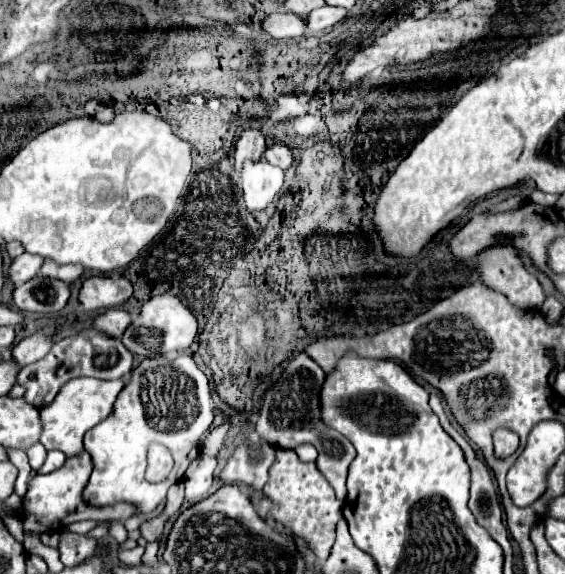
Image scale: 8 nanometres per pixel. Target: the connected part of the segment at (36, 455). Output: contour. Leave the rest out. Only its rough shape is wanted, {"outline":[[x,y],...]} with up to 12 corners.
{"outline":[[34,443],[26,453],[30,467],[38,471],[46,459],[46,449]]}

